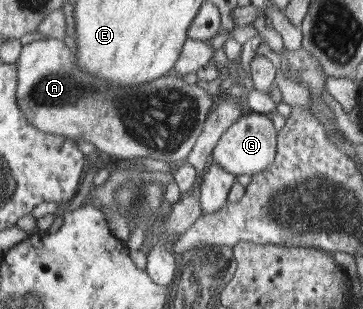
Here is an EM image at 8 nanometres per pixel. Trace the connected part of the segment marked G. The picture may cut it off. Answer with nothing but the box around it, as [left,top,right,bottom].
[212,111,276,176]

